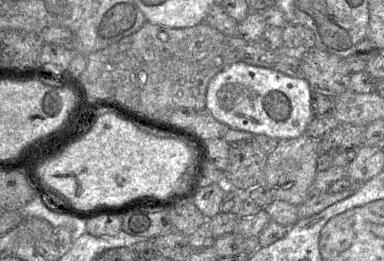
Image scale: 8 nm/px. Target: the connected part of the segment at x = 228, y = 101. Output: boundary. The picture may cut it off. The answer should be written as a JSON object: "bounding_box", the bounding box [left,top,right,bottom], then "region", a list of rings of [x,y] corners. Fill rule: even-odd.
{"bounding_box":[206,63,313,139],"region":[[[234,63],[216,74],[206,93],[206,109],[230,128],[291,139],[306,133],[312,113],[313,88],[305,78],[286,75],[274,68]]]}

